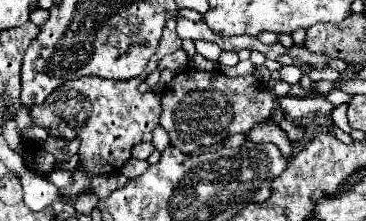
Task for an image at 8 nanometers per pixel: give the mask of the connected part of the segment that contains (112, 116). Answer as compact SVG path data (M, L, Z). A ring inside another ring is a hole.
M175 18L165 24L161 42L153 58L149 60L145 71L137 78L127 82L105 80L105 78L79 78L73 82L65 82L49 94L49 98L41 104L31 108L31 118L37 126L45 128L49 136L65 138L65 140L79 140L79 156L83 156L83 164L73 170L73 184L69 184L69 198L63 198L67 204L75 204L79 196L89 192L91 176L99 174L115 174L123 168L123 164L131 158L131 148L141 142L143 132L153 132L159 126L161 104L159 98L153 94L141 94L137 88L139 84L157 70L157 64L163 56L181 48L181 38L175 32Z

